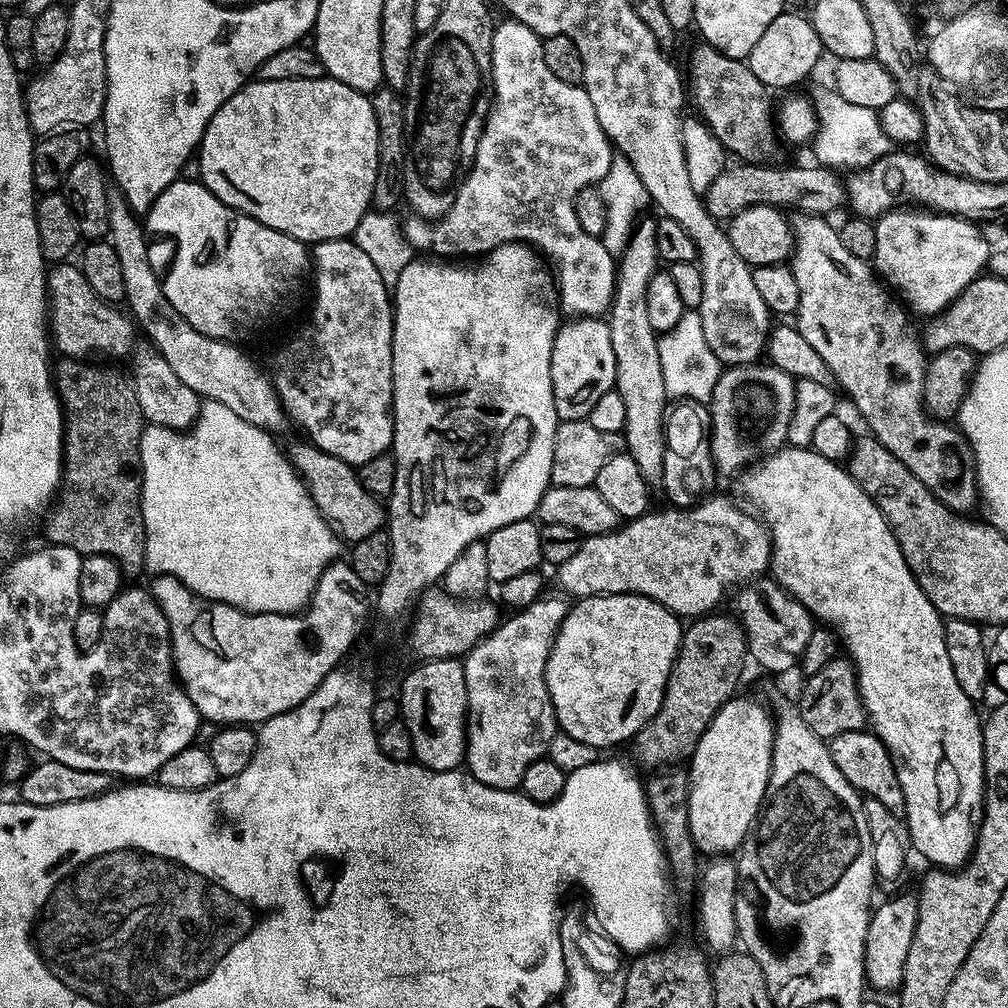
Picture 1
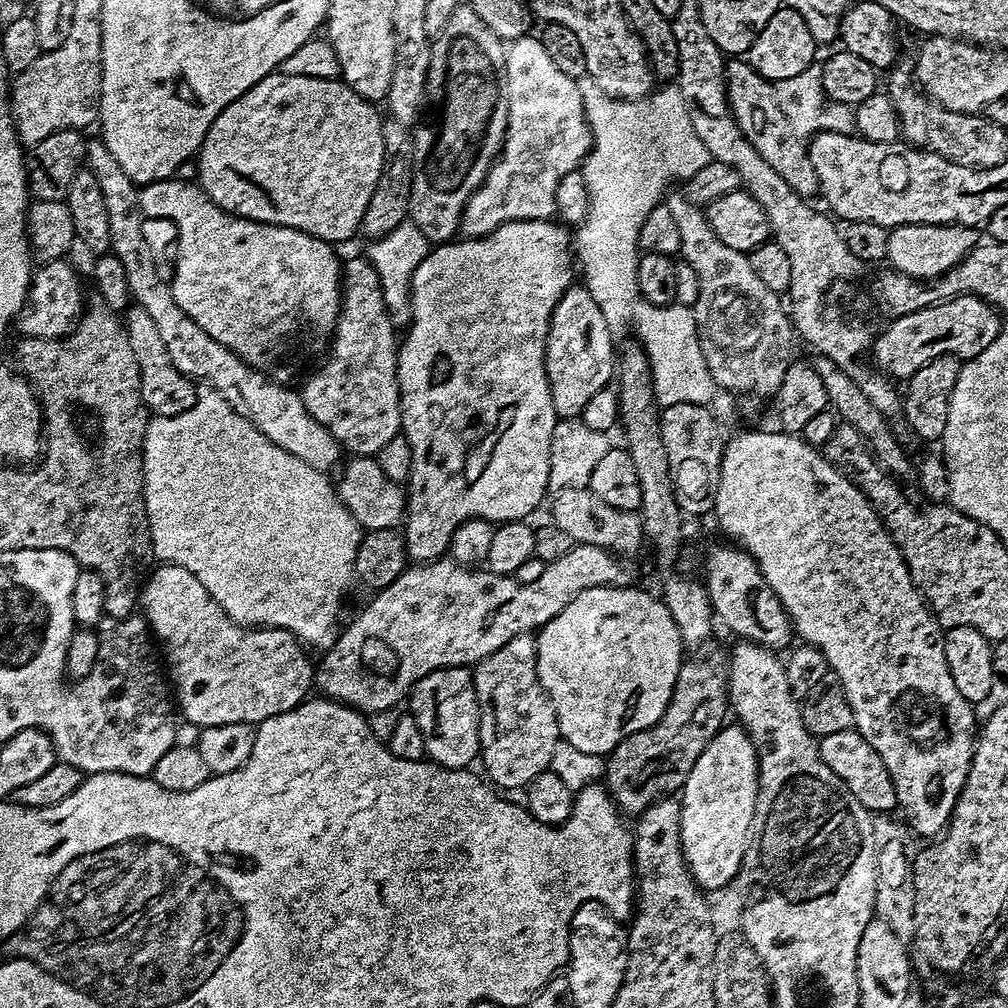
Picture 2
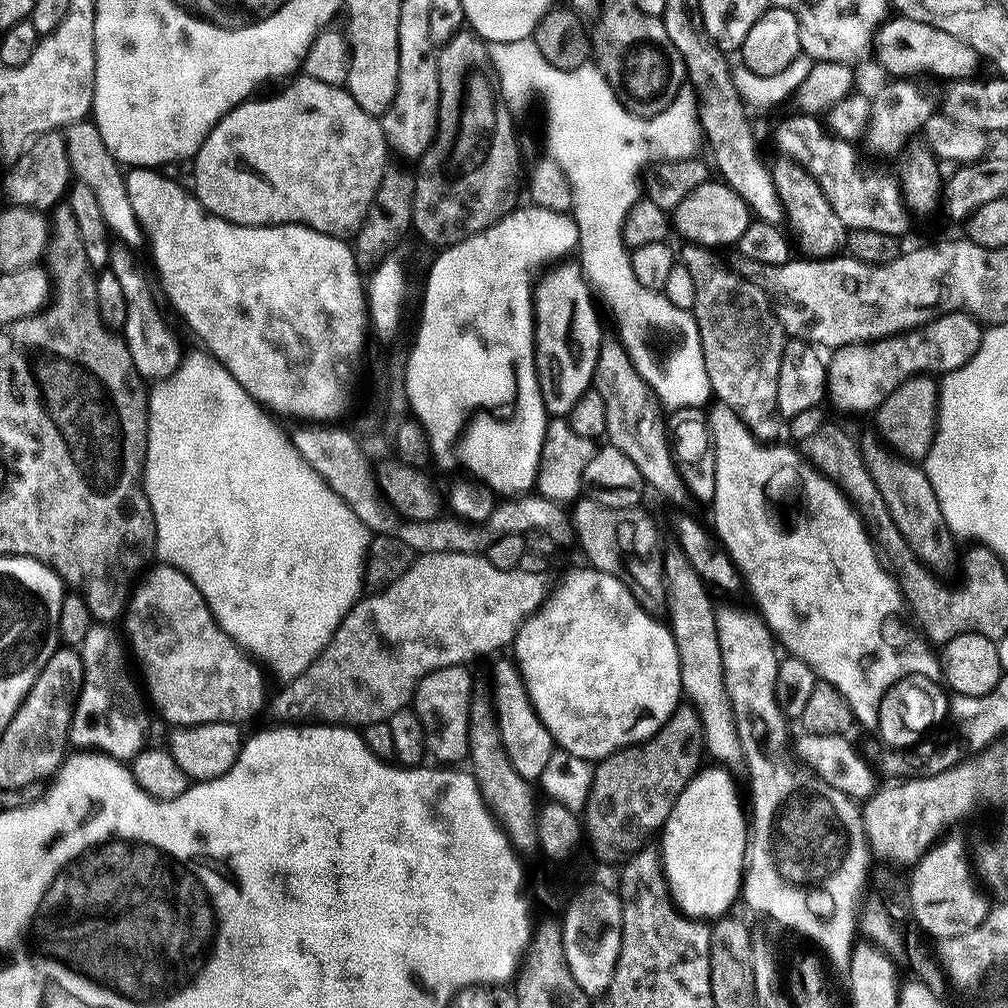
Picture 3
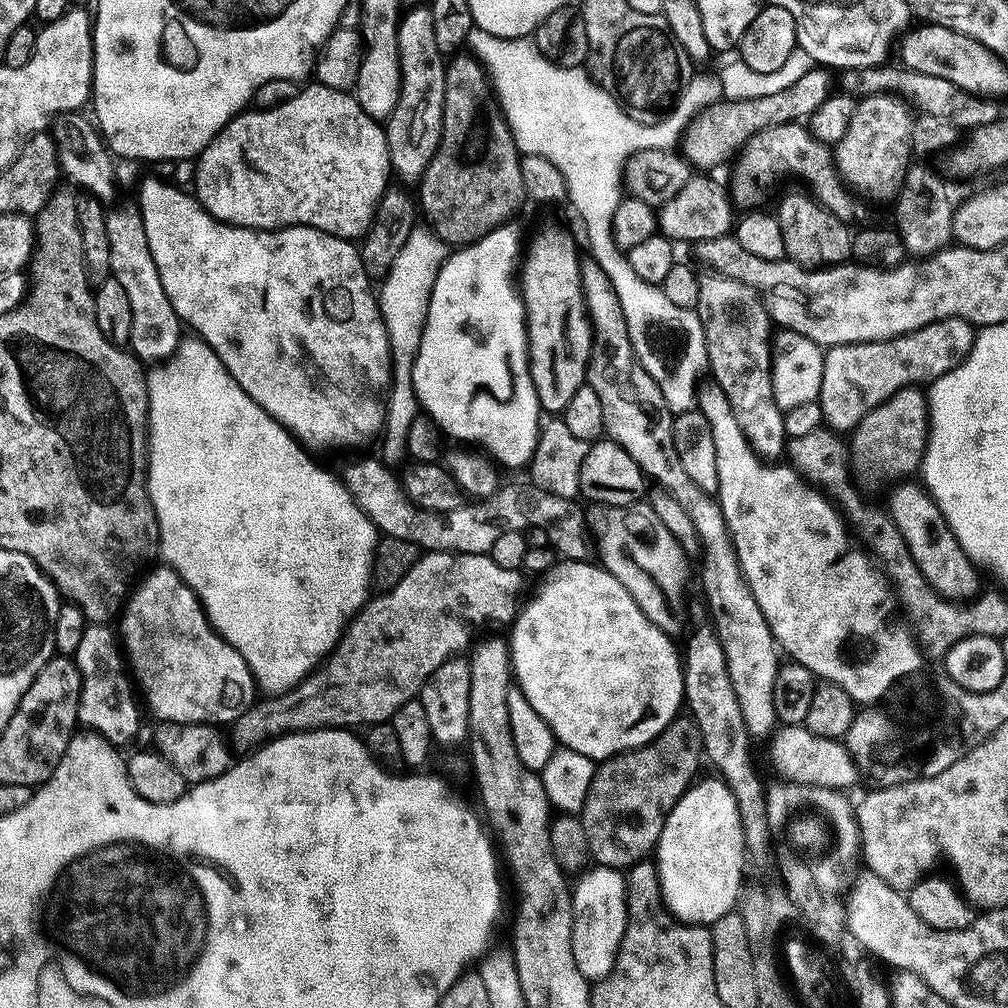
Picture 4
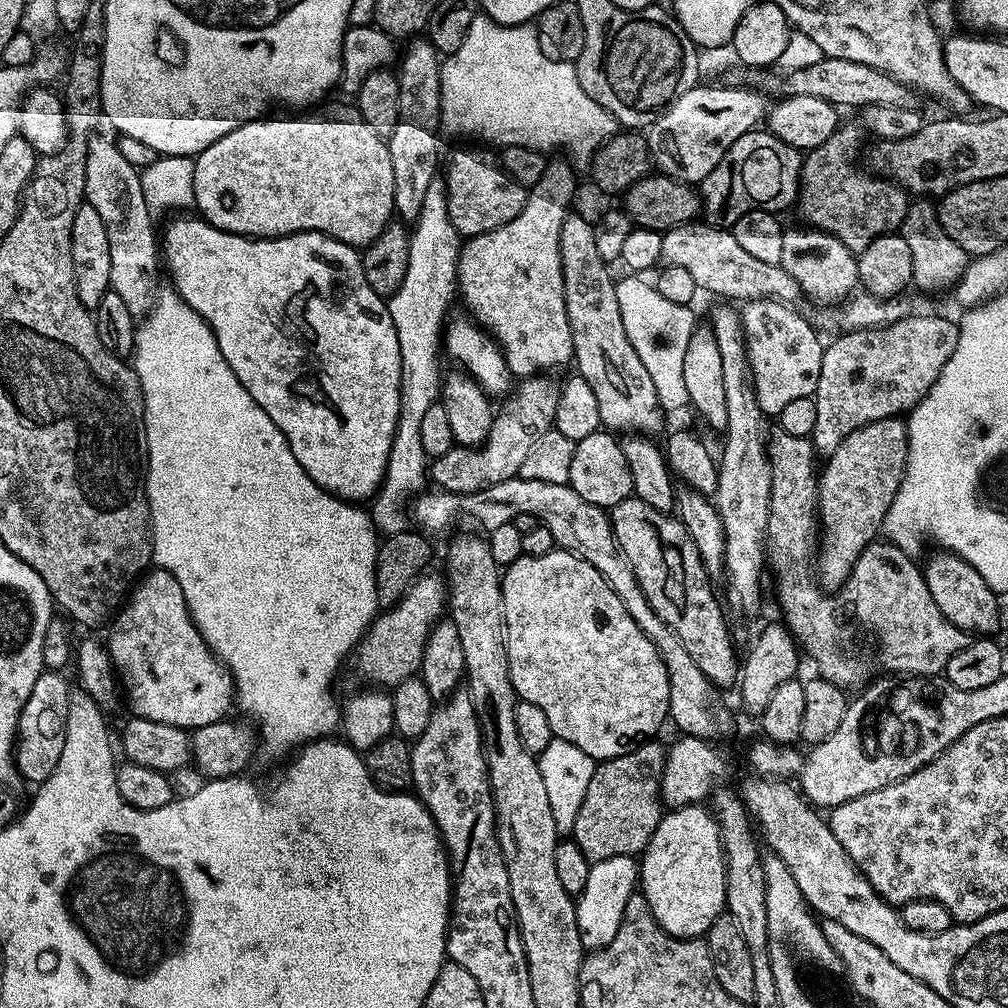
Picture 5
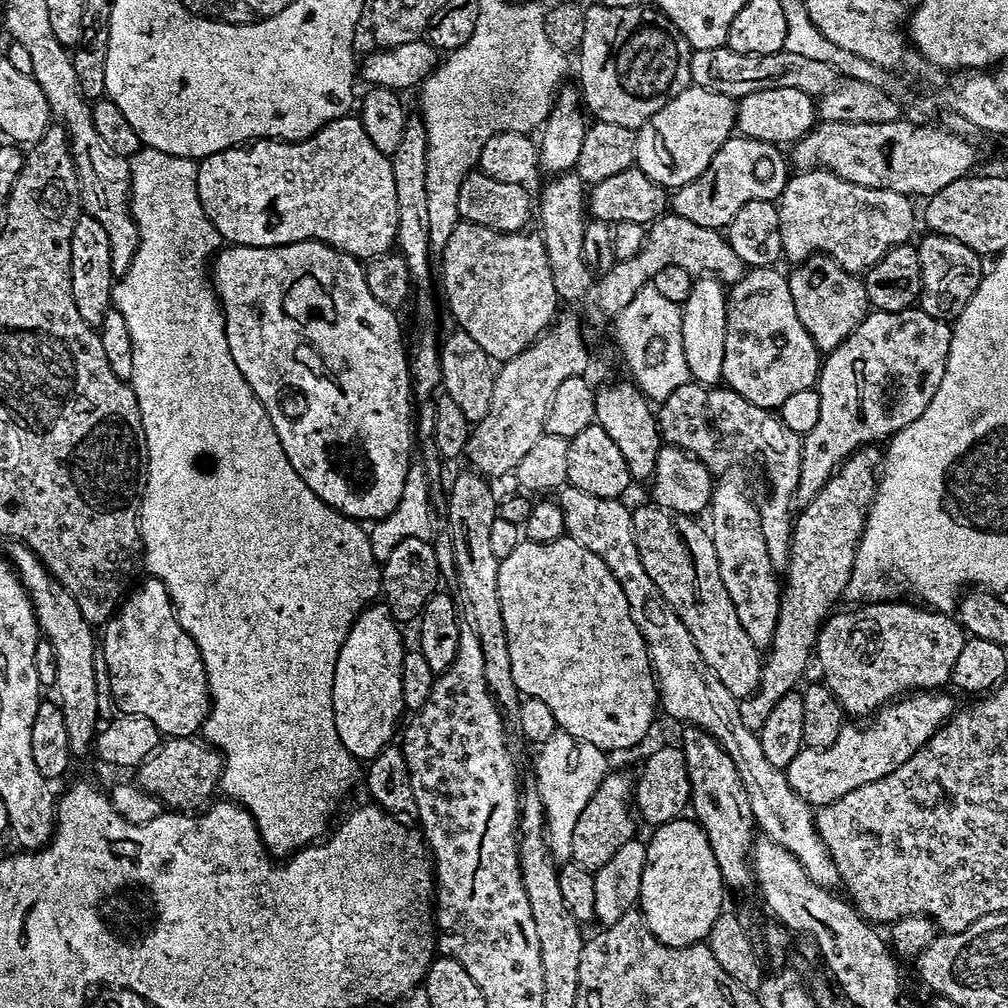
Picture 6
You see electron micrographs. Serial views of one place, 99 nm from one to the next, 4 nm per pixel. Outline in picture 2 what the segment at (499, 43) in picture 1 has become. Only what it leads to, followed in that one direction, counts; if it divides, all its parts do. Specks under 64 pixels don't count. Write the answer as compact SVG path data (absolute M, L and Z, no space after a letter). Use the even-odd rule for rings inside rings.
M522 35L507 45L504 79L508 86L508 129L488 177L464 207L460 232L468 238L488 236L498 226L515 220L551 221L556 216L558 182L583 165L592 146L580 84L554 66L544 44L535 35ZM520 104L528 108L532 104L532 108L536 108L530 112L534 118L528 116L528 126L534 134L522 138L514 136L520 122Z

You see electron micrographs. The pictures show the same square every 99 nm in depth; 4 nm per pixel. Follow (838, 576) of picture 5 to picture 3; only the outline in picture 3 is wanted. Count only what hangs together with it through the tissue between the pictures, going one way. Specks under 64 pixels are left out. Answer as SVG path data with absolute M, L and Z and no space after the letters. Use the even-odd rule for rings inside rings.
M931 375L911 376L898 390L891 392L875 409L875 431L881 440L899 456L913 462L927 457L936 437L936 418L940 402L940 385Z

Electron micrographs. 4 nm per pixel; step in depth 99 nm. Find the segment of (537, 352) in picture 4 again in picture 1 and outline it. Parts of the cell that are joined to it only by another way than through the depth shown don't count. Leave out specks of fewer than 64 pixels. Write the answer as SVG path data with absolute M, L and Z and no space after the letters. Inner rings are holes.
M572 318L561 323L556 330L550 374L552 393L556 403L557 421L586 420L594 402L602 394L613 391L616 386L616 367L614 366L614 346L610 342L610 330L600 318Z

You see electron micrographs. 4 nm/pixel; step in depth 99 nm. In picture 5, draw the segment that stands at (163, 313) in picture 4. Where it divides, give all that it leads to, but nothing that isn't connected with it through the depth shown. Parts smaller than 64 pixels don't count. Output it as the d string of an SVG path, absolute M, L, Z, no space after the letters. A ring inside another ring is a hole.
M101 134L89 138L89 153L86 154L86 186L84 198L86 203L98 210L102 223L106 226L106 239L110 241L110 288L111 291L122 294L122 302L130 310L133 318L147 316L152 301L157 295L156 260L158 264L158 228L152 225L154 213L146 206L146 198L142 194L140 172L133 161L122 155L115 139L107 140Z

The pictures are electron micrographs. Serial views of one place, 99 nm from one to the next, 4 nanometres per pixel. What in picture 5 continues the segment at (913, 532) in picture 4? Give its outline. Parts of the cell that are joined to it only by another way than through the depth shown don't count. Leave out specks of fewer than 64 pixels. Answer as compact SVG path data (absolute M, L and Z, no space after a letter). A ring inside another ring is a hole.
M936 550L928 561L923 561L922 571L926 586L930 586L930 598L934 598L938 610L942 610L942 614L946 614L946 618L954 622L954 626L980 638L996 634L992 632L1000 628L1001 597L989 586L986 578L982 578L982 574L978 574L978 570L970 566L968 560L963 560L955 552Z

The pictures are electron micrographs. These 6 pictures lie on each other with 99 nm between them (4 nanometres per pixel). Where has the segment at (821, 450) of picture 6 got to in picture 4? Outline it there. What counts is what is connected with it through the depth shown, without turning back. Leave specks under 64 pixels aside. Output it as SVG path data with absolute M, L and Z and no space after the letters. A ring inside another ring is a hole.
M946 318L892 340L839 344L827 349L819 398L824 424L833 432L851 433L866 413L898 390L927 385L961 364L972 349L973 339L974 328L967 320Z

